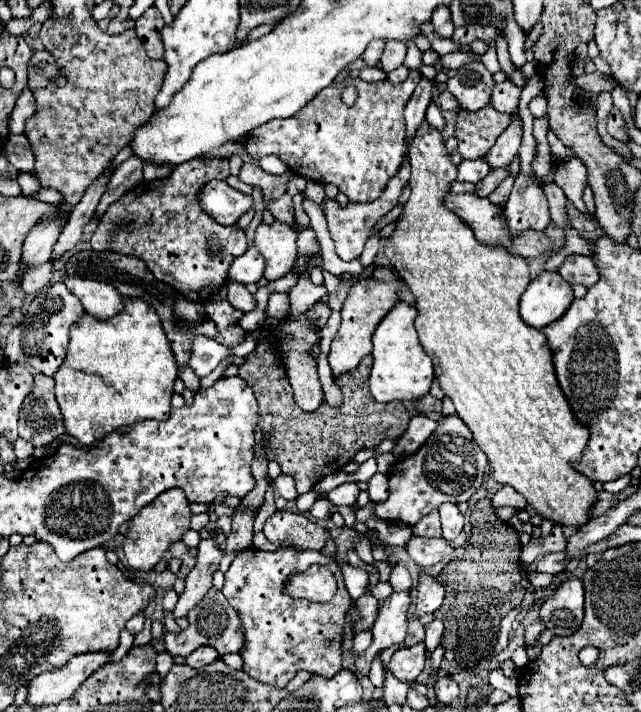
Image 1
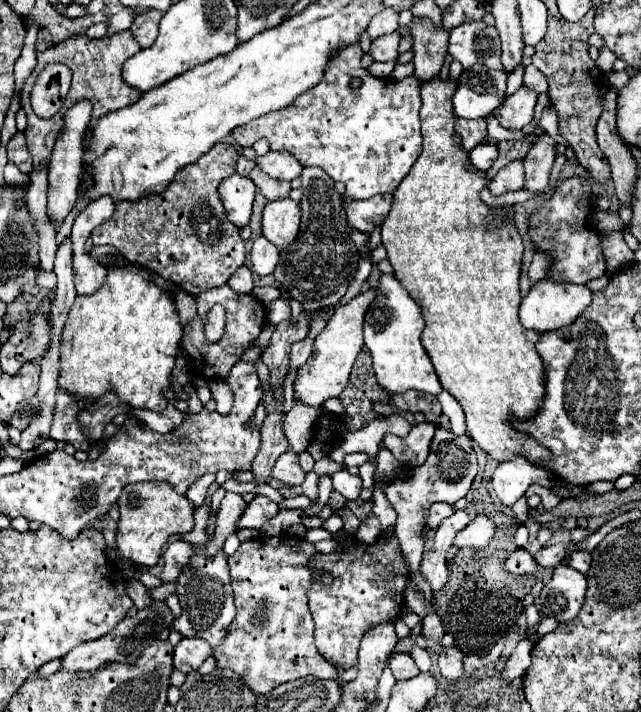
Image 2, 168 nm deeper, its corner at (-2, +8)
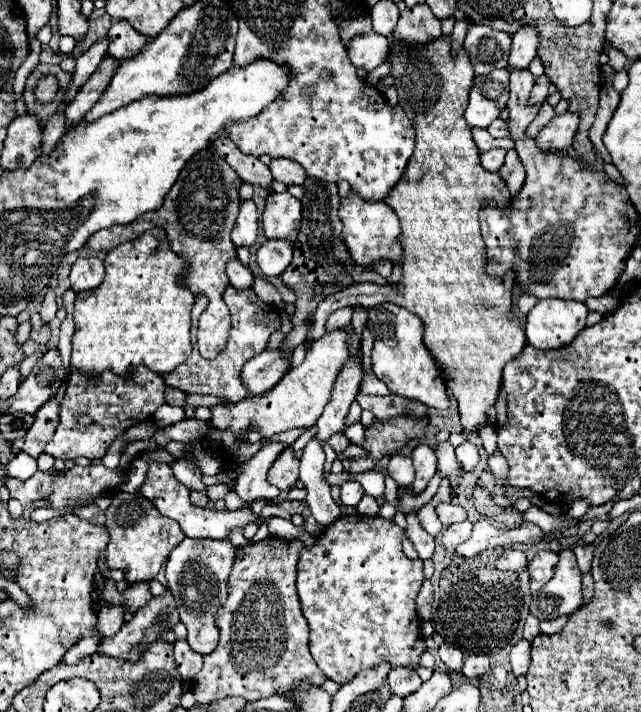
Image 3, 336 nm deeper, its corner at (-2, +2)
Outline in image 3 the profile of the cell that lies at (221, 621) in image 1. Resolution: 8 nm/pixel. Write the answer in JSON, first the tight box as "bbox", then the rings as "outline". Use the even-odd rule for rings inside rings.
{"bbox":[166,538,236,654],"outline":[[[184,538],[170,554],[166,562],[166,580],[168,588],[172,590],[180,620],[188,628],[188,644],[198,654],[210,654],[218,646],[218,628],[214,624],[214,612],[224,604],[228,590],[228,576],[234,562],[236,548],[230,540],[224,538],[224,542],[216,542],[212,538]]]}

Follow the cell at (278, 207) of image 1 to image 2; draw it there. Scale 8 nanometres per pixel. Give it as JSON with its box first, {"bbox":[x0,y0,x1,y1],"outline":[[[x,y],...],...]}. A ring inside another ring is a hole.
{"bbox":[250,166,292,202],"outline":[[[258,166],[250,172],[250,178],[260,188],[260,192],[266,196],[268,202],[290,196],[290,190],[292,190],[290,182],[282,182],[282,180],[274,180],[270,176],[264,176],[264,172]]]}

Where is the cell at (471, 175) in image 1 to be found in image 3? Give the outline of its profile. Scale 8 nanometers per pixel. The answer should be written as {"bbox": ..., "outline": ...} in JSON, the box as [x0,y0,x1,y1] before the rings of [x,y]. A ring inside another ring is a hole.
{"bbox":[482,150,506,170],"outline":[[[488,150],[482,154],[482,166],[486,170],[500,170],[500,166],[504,164],[504,156],[506,156],[506,150]]]}

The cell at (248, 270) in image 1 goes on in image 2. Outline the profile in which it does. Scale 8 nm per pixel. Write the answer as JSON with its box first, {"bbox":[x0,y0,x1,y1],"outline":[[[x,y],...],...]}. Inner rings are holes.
{"bbox":[250,236,278,276],"outline":[[[258,236],[250,250],[250,262],[252,262],[252,270],[256,274],[260,274],[260,276],[272,274],[276,268],[276,262],[278,262],[278,250],[264,236]]]}

